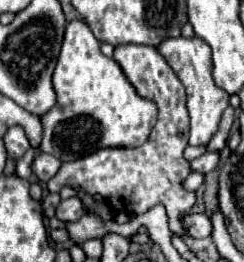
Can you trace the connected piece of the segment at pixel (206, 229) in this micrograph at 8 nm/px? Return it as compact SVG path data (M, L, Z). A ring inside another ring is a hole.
M186 213L182 219L182 227L186 235L194 239L204 239L212 233L212 223L204 213Z

